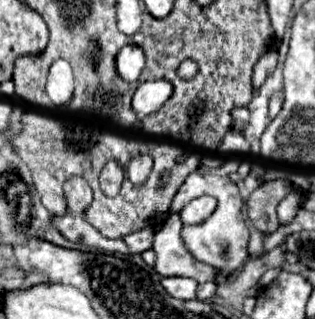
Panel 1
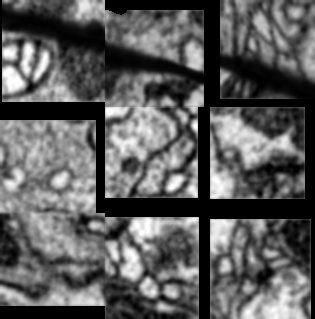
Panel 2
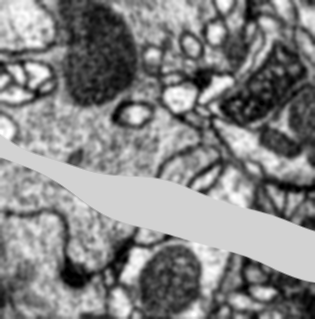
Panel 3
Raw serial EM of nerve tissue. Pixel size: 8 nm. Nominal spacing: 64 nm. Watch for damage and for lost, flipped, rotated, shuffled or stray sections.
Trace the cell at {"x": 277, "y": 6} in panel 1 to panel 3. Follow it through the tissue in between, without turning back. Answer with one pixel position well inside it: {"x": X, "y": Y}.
{"x": 283, "y": 7}

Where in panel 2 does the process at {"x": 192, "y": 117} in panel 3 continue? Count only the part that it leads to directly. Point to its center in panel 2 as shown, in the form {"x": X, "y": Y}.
{"x": 152, "y": 184}

